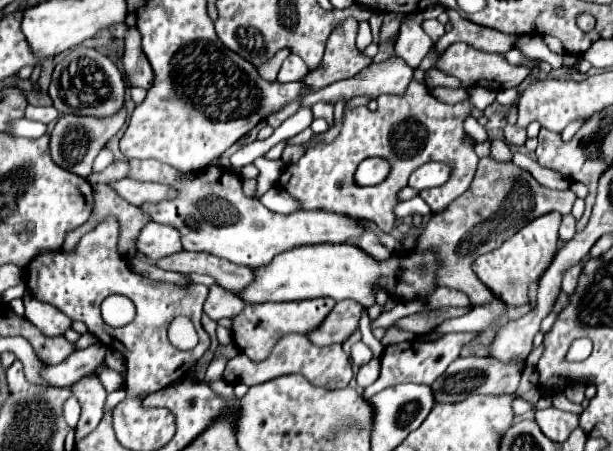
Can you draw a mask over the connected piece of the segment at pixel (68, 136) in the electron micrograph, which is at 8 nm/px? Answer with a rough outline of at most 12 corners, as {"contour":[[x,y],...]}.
{"contour":[[61,115],[53,161],[89,177],[93,159],[125,121]]}

